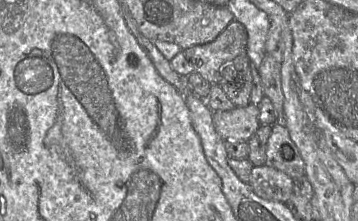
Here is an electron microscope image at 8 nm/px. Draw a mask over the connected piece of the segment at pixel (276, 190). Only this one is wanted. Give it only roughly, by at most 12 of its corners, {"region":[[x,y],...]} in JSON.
{"region":[[267,165],[253,166],[248,184],[266,200],[287,203],[293,179]]}

